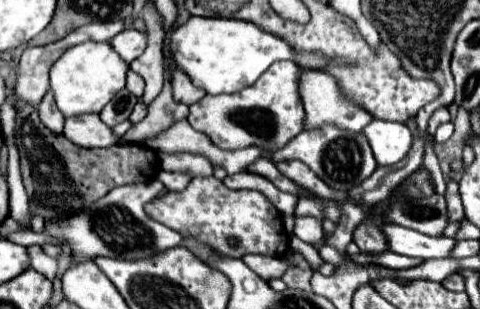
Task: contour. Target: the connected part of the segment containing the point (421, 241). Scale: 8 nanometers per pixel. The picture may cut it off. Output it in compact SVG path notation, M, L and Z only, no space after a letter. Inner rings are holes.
M384 225L382 233L386 237L388 251L406 257L418 257L418 259L450 257L450 251L456 244L454 238L428 237L400 225Z

